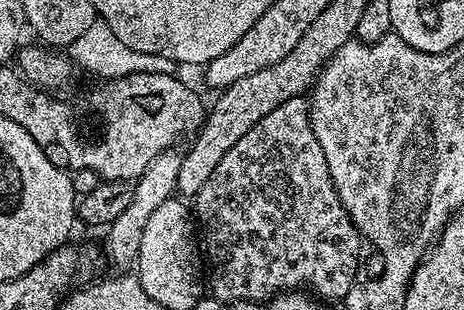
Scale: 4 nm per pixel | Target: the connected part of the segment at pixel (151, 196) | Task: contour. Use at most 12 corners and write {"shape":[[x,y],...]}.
{"shape":[[182,155],[155,156],[107,227],[107,262],[129,272],[143,228],[174,197]]}

